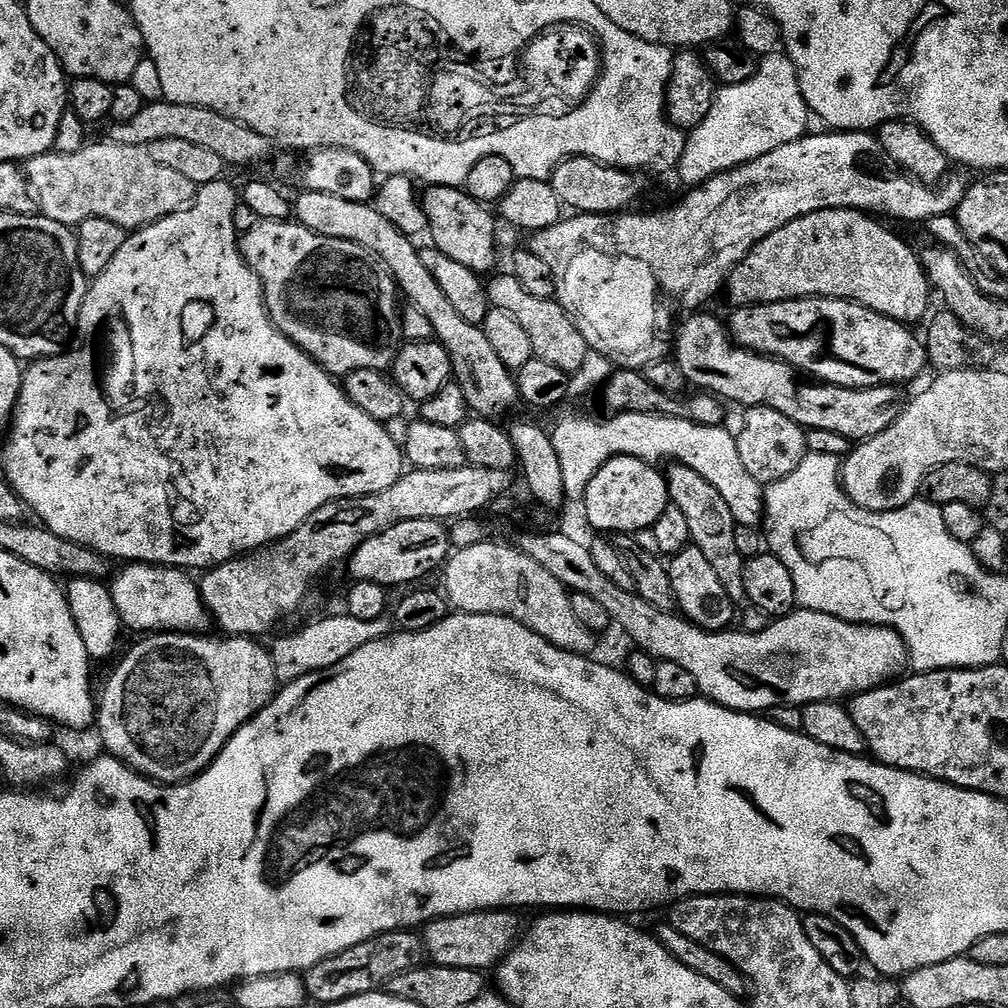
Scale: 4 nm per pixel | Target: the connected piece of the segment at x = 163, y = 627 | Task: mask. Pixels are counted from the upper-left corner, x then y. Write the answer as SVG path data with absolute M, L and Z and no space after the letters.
M128 562L123 565L120 573L117 571L111 577L110 587L114 606L120 615L121 625L132 632L140 634L200 634L210 624L208 607L200 596L200 589L195 579L191 580L189 573L182 568L165 568L158 564L141 564Z

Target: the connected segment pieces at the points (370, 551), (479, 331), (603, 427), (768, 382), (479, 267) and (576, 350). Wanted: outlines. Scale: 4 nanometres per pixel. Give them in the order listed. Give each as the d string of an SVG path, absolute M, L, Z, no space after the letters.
M411 520L390 526L362 542L346 561L346 569L353 581L365 580L395 590L399 584L412 586L423 576L439 569L450 555L450 532L438 520Z
M301 191L301 196L294 200L294 220L314 234L322 234L326 238L342 238L346 242L360 244L371 252L383 264L396 282L399 295L411 307L422 310L426 314L430 326L434 326L434 339L450 354L452 380L462 386L462 394L466 394L469 409L480 418L501 418L520 400L520 392L516 389L516 377L498 358L494 346L486 339L483 327L466 322L452 307L445 297L444 291L434 282L430 270L422 263L417 241L394 226L394 222L386 222L382 214L371 203L359 204L346 202L346 198L334 198L334 194Z
M622 412L612 414L607 417L609 420L591 420L588 416L564 416L556 424L556 429L551 429L550 435L554 442L554 454L558 458L558 466L560 467L560 487L564 489L564 495L569 501L579 501L584 495L584 487L590 482L590 478L594 478L594 474L604 465L607 460L613 456L633 456L639 460L644 460L646 463L656 466L663 462L675 462L684 464L690 470L696 470L698 474L702 474L702 478L706 478L706 482L710 482L710 486L714 486L714 490L718 490L718 494L722 494L722 498L726 498L726 506L730 506L730 514L734 514L737 525L745 524L751 528L757 527L764 518L764 488L754 478L750 478L750 474L746 471L746 466L742 466L742 458L738 458L738 446L736 445L736 437L730 431L727 432L727 427L711 428L710 426L698 426L689 420L679 420L673 416L647 416L646 414L638 414L637 412Z
M704 314L689 315L692 317L682 321L681 324L679 321L674 332L674 359L693 389L711 392L712 395L720 397L725 402L733 400L736 404L744 404L745 409L773 408L778 410L778 414L786 414L786 418L790 418L802 429L831 430L833 434L842 434L842 438L853 442L863 442L882 434L882 430L889 428L904 413L906 396L900 393L903 391L897 385L843 388L823 382L809 382L805 373L795 368L794 365L737 346L726 331L725 325L724 328L720 325L718 317L700 315Z
M437 184L423 189L422 203L424 205L426 232L427 235L432 235L431 243L434 247L442 250L442 254L454 258L454 262L460 263L461 266L470 266L470 270L481 274L493 271L491 268L496 264L496 224L498 225L498 220L493 213L493 217L488 213L491 211L485 205L479 204L464 188L447 188Z
M507 274L495 276L493 275L493 280L489 279L486 284L489 305L498 310L506 310L506 314L511 314L519 325L525 328L530 343L534 345L535 359L550 362L558 370L569 374L578 371L582 362L586 362L590 349L586 338L582 338L578 326L574 326L560 301L555 298L534 298L534 294L526 294L526 289L518 282L518 278Z

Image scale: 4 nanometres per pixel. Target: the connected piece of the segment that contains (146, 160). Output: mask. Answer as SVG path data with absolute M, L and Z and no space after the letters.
M89 142L74 154L58 151L34 156L23 165L36 195L39 215L59 224L78 226L90 218L106 218L125 230L145 228L193 203L198 186L178 170L154 162L147 147Z

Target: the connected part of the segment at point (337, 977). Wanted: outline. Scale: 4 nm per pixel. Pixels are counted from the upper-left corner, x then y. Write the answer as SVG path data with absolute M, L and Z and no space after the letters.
M399 928L366 942L358 942L358 946L350 946L350 950L342 950L318 962L303 973L304 985L313 1001L316 999L320 1004L335 1006L346 998L381 991L390 982L390 978L398 978L398 974L406 974L406 970L421 967L425 960L426 949L421 933Z

